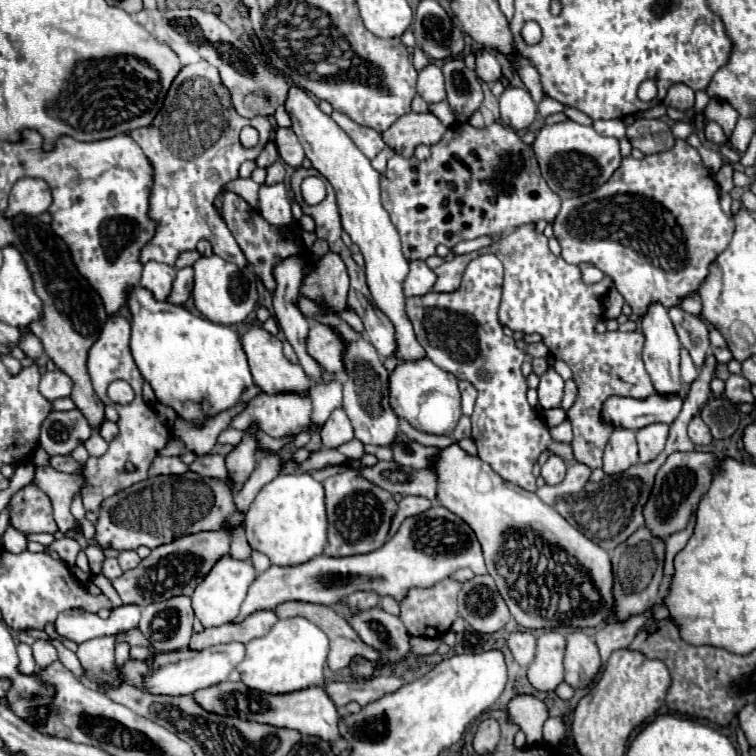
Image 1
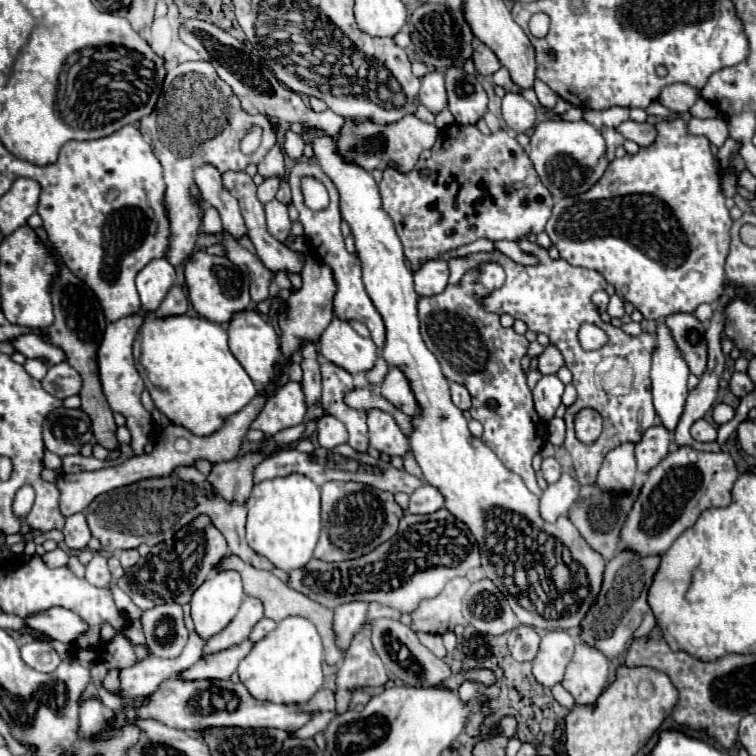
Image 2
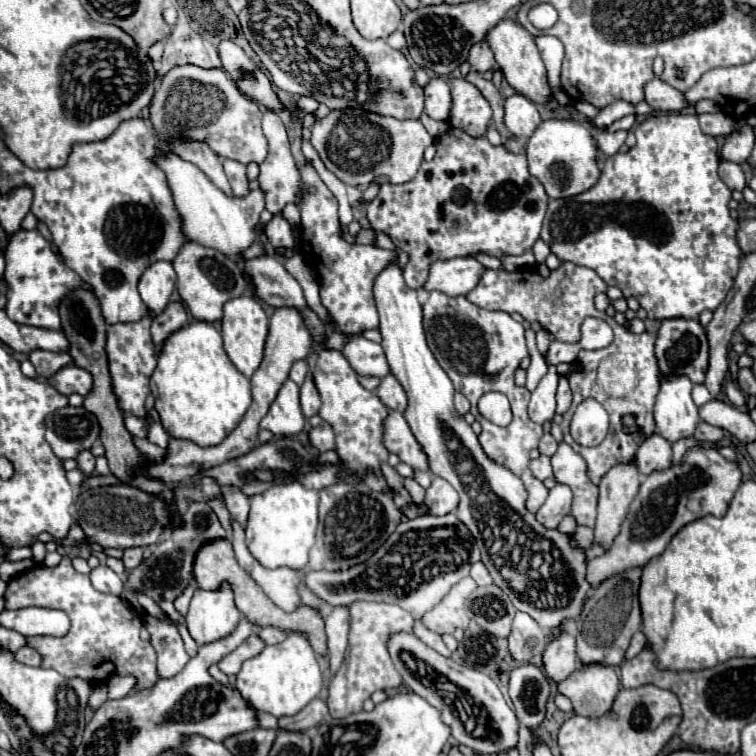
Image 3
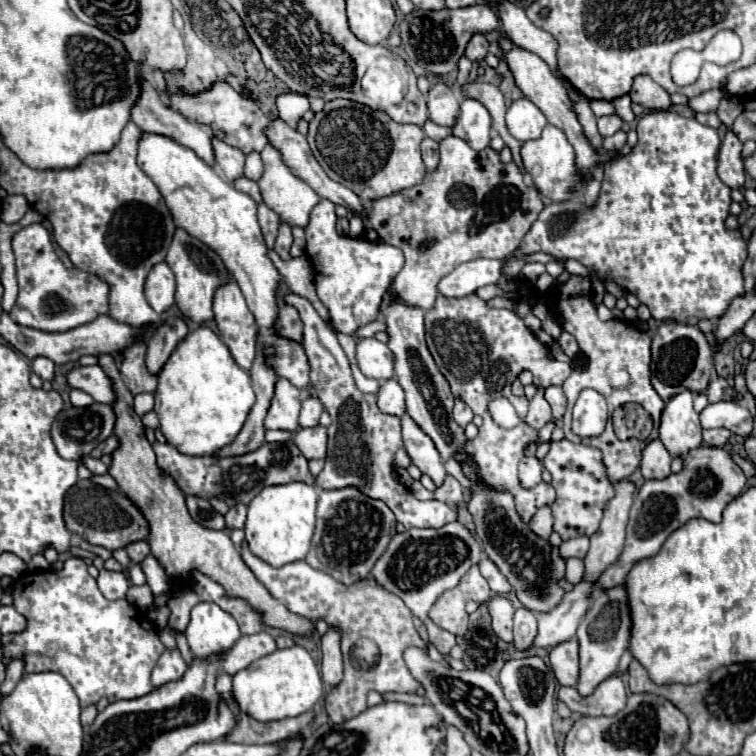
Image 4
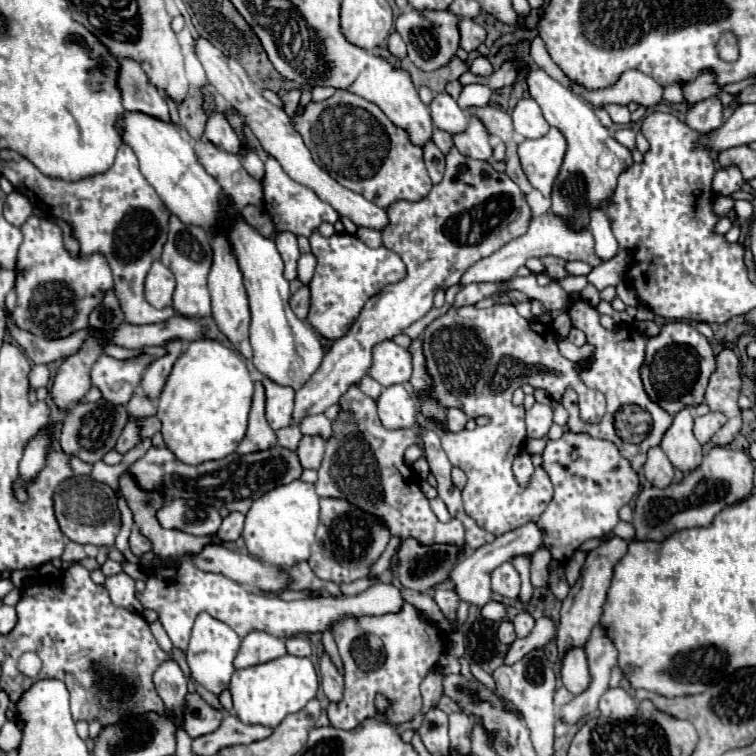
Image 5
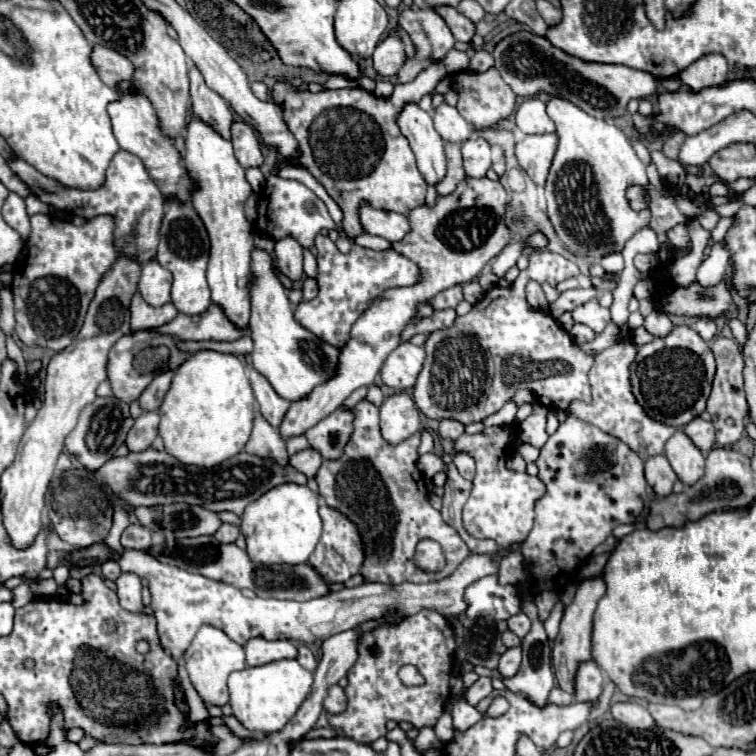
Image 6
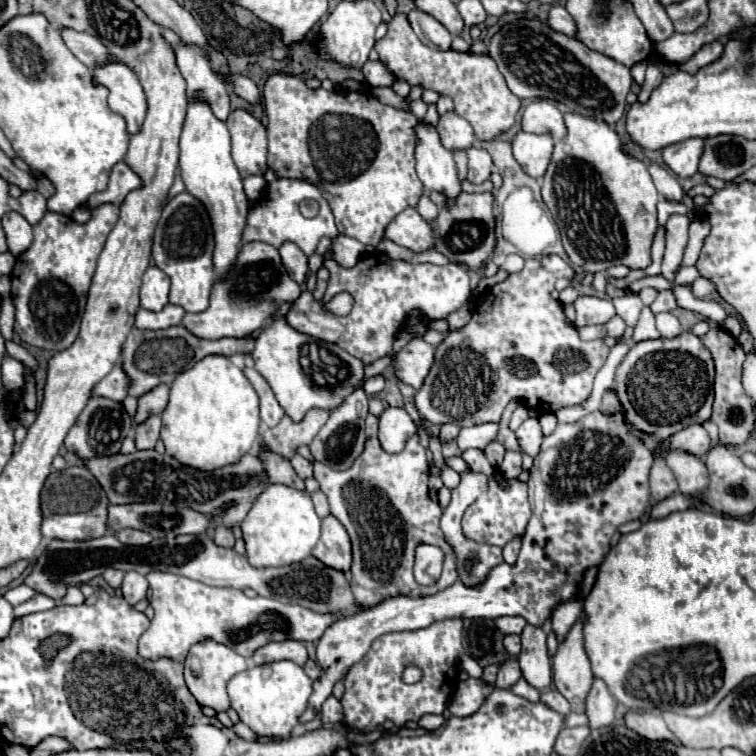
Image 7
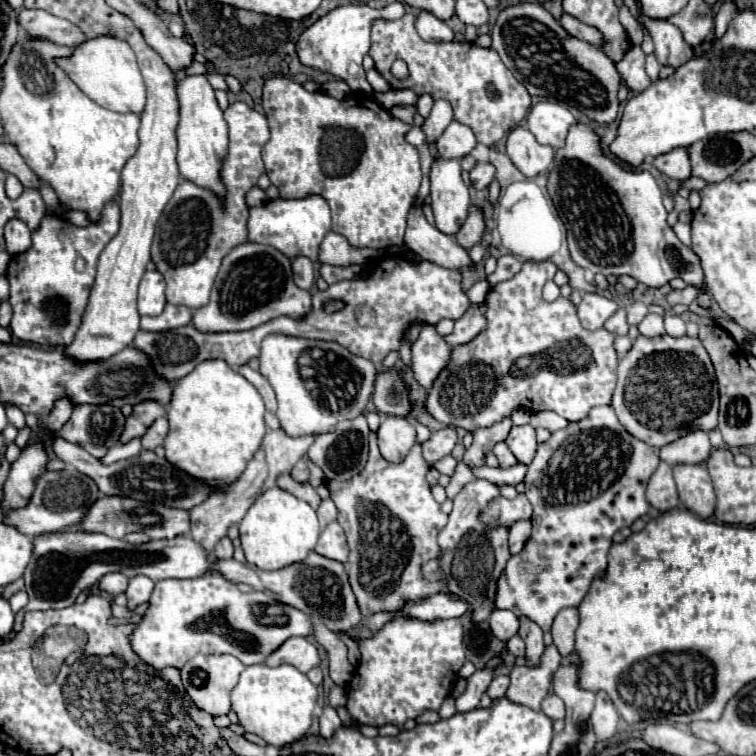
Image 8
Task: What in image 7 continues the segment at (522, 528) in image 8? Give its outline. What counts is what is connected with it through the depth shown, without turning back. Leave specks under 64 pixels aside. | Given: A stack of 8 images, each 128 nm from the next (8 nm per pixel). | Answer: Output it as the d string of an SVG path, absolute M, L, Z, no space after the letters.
M516 536L514 540L510 540L510 542L504 546L504 560L506 560L508 564L514 564L514 562L516 562L516 556L518 556L520 544L522 544L522 538Z

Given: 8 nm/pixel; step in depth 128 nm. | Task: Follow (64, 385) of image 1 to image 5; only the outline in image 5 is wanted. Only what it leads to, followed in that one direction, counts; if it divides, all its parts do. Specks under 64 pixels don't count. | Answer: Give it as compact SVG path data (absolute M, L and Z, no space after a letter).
M138 354L128 360L100 356L92 368L92 384L100 388L102 396L112 404L128 404L138 388L146 368L156 360L152 354Z

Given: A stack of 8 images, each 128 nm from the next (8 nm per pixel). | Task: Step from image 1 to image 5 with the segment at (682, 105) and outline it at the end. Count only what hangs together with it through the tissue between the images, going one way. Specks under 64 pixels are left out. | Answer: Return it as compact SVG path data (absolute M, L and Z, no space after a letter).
M636 70L620 74L620 78L608 88L588 90L582 84L572 82L570 90L596 108L602 108L606 104L630 104L630 102L642 106L656 106L662 100L662 86L654 78Z

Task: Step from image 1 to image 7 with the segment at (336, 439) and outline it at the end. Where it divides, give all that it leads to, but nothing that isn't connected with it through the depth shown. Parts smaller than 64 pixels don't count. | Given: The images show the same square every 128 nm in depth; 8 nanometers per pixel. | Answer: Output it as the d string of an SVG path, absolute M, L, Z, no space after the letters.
M300 454L292 456L290 464L292 464L292 468L296 470L296 474L298 474L300 478L310 478L310 476L312 476L312 464L310 464L306 458L302 458Z

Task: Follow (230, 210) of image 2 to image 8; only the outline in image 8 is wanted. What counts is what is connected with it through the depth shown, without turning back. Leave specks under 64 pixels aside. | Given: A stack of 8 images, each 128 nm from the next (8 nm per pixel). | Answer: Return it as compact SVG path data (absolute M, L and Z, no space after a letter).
M22 8L18 12L18 22L26 30L26 34L36 40L48 40L68 48L74 48L76 44L82 44L86 40L84 32L72 28L72 24L68 24L66 20L60 20L58 16L52 16L44 10Z

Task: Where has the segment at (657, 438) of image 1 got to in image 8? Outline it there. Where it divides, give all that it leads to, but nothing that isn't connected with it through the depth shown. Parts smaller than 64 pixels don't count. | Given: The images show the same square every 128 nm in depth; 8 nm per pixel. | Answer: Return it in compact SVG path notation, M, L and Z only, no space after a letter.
M660 464L658 470L652 474L650 482L648 482L648 492L646 498L650 502L652 508L660 510L660 512L668 512L678 508L678 492L676 492L676 484L672 478L672 468L668 464Z

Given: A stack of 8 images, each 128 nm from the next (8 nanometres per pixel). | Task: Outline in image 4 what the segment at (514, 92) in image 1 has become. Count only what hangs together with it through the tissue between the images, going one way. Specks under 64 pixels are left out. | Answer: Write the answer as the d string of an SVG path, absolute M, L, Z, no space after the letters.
M520 98L520 100L514 100L512 106L508 108L506 124L514 138L518 138L520 142L526 142L526 140L540 138L548 122L546 122L546 116L538 110L538 106L534 106L528 98Z

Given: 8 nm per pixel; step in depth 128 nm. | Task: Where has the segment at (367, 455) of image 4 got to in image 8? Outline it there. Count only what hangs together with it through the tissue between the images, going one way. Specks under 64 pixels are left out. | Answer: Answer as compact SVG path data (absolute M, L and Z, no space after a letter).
M372 434L364 472L346 482L326 482L338 506L338 524L348 538L350 586L364 618L376 612L402 610L408 602L418 602L440 592L438 582L430 582L422 576L422 566L430 558L440 556L436 538L448 522L448 516L440 512L440 504L434 500L426 482L428 468L420 444L410 450L402 464L388 464L380 456L376 436Z

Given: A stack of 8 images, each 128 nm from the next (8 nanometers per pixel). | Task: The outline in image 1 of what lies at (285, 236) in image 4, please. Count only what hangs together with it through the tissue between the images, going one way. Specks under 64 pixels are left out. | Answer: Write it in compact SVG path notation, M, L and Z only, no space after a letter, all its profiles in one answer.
M284 184L274 186L260 186L260 216L276 226L276 228L290 228L294 218L288 202L288 192Z

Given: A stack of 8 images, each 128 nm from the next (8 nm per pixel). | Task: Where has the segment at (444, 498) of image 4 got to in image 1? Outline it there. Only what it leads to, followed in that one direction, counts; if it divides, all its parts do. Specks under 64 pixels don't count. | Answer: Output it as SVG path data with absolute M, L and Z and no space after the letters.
M404 496L404 498L400 500L400 504L398 504L398 512L396 512L394 520L392 520L390 536L396 534L398 526L400 526L406 518L416 516L416 514L422 514L422 512L426 512L426 510L432 508L432 506L434 506L434 502L428 500L428 498L422 498L422 496Z

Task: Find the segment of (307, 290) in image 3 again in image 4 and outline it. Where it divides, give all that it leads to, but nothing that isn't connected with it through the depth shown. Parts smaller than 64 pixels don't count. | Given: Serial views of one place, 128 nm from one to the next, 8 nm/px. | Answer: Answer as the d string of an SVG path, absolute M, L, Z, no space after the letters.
M260 204L258 206L258 222L260 222L260 228L262 228L262 234L264 234L264 240L266 240L268 248L272 248L274 246L274 238L270 234L278 232L280 218L266 204Z

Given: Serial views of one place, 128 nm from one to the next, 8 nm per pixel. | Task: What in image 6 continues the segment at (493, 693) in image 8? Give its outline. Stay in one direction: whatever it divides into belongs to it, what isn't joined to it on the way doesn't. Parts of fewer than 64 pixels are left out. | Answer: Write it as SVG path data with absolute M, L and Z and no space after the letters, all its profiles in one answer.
M508 648L502 658L500 658L500 664L498 664L498 672L502 678L512 678L518 668L520 668L520 654L522 650L520 648Z

